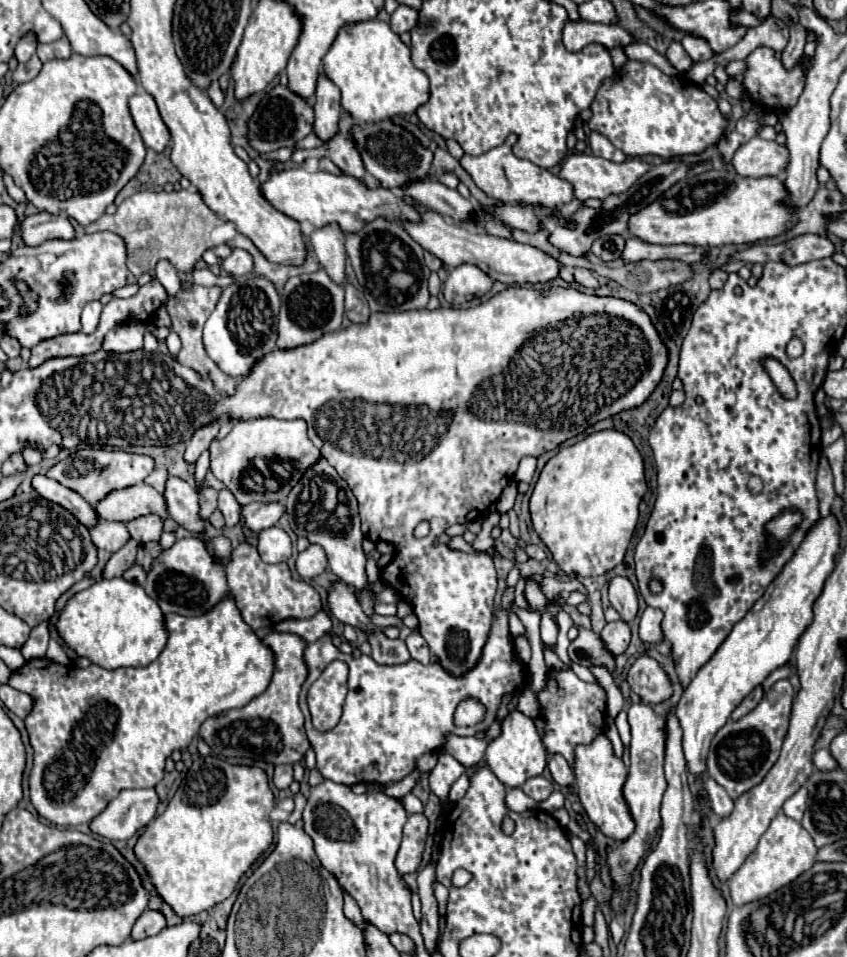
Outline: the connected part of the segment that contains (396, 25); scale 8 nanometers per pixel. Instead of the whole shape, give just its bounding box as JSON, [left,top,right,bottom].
[391,5,417,33]

